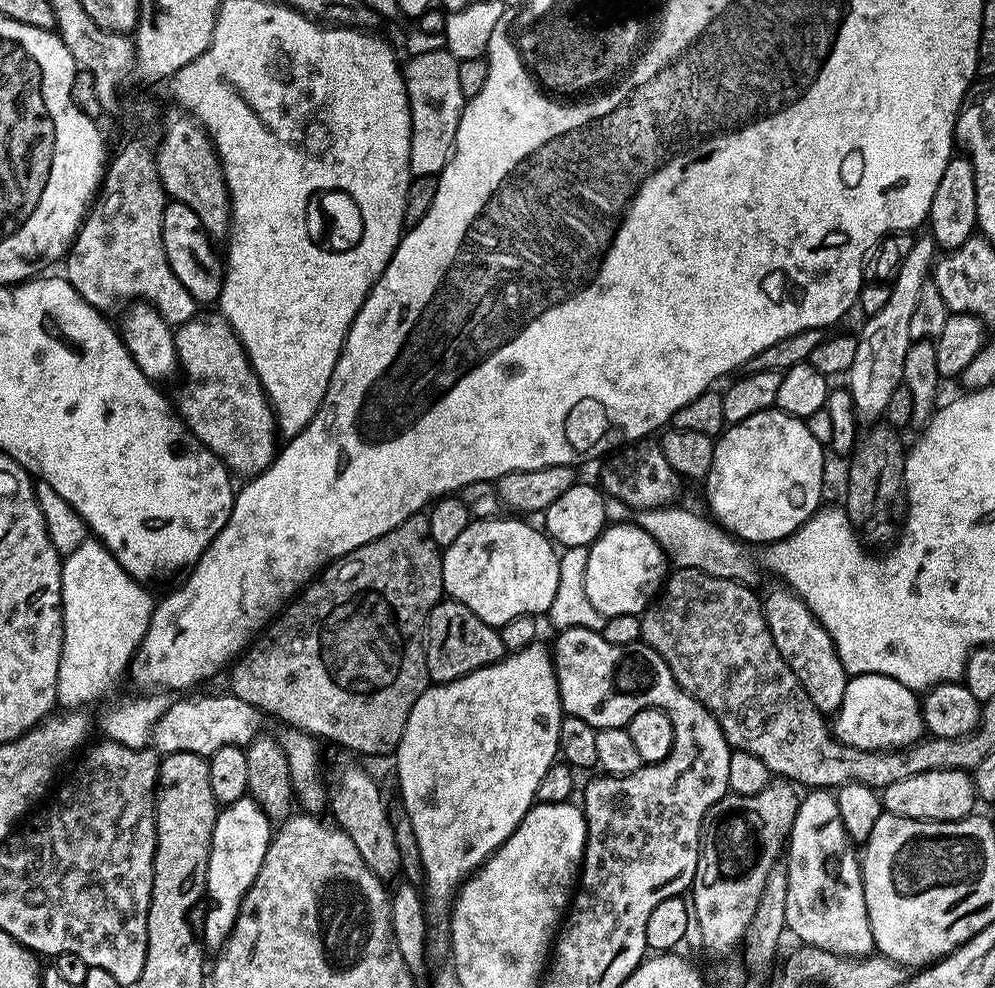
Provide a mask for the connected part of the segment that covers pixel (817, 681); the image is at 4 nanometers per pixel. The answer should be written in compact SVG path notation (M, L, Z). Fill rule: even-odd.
M784 586L779 587L768 597L765 595L762 600L764 617L774 638L774 646L778 646L778 654L782 654L786 666L794 670L806 694L810 694L810 702L814 702L820 712L835 714L846 695L846 686L850 679L848 671L842 666L834 642L818 622L818 618L814 618L814 614L800 601L795 592Z

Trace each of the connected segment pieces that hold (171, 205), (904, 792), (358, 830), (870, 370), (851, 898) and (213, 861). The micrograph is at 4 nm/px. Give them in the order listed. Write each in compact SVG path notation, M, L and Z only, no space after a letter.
M172 200L165 203L162 214L162 242L166 250L166 258L170 262L170 270L190 290L190 294L196 299L197 305L215 305L220 298L220 291L224 285L225 265L222 263L222 256L216 253L213 237L209 236L198 214L190 210L182 202Z
M962 768L910 774L910 778L898 778L898 782L890 782L890 786L882 790L884 812L915 820L962 820L973 815L975 804L978 804L976 783Z
M352 764L342 765L332 780L330 808L332 804L333 818L331 819L348 835L350 842L358 846L362 862L370 866L370 870L378 879L388 882L391 881L392 875L400 872L400 855L398 842L394 842L394 826L390 826L390 818L384 805L385 799L385 793L383 791L380 793L380 788L372 781L371 774L355 768Z
M930 234L920 237L917 235L910 246L910 254L906 254L898 270L896 279L891 281L890 299L886 306L873 316L868 316L864 320L864 329L858 332L858 351L854 358L854 366L850 366L846 373L846 387L852 393L856 414L861 421L881 419L890 402L890 394L894 394L894 390L901 388L904 383L906 350L913 341L910 334L910 318L914 318L918 298L922 298L922 290L926 287L927 280L924 279L933 275L937 259L936 239Z
M812 790L807 795L801 799L786 845L787 931L809 948L821 948L839 956L871 956L876 943L866 910L857 845L848 837L835 795L828 790Z
M245 798L233 804L223 805L216 813L216 825L212 835L210 846L210 858L208 859L208 883L206 885L206 904L208 900L208 913L204 916L204 932L202 928L202 944L205 949L219 950L224 947L229 933L236 921L238 910L242 906L244 896L250 890L254 878L258 878L258 870L266 858L266 850L272 844L274 835L273 821L268 819L255 800Z

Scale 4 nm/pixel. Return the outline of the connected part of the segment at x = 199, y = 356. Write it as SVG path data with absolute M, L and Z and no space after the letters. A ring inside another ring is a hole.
M197 314L185 324L179 325L174 335L178 368L182 376L184 372L184 385L180 388L180 404L178 400L178 411L184 425L219 458L225 468L233 473L241 472L244 478L251 478L257 476L259 472L266 471L275 460L278 451L276 415L268 395L254 374L244 347L236 337L236 332L219 314L213 316Z

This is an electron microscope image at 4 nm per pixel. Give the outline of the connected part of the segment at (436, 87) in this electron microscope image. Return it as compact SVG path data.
M446 50L423 52L412 56L409 61L403 69L412 123L409 170L413 177L436 178L452 157L452 149L456 146L458 122L464 113L466 101L462 94L462 86L458 82L460 61L455 60Z

